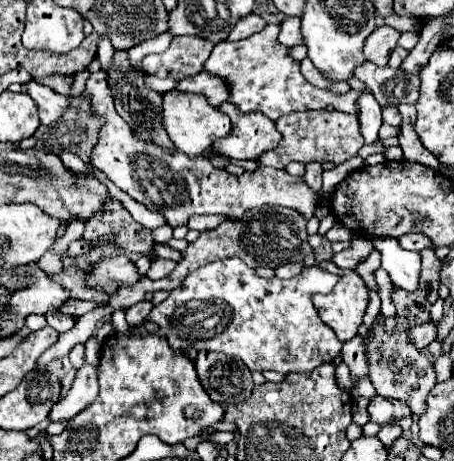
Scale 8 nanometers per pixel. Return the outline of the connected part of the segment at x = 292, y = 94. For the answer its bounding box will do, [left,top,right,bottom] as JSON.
[206,25,328,121]

